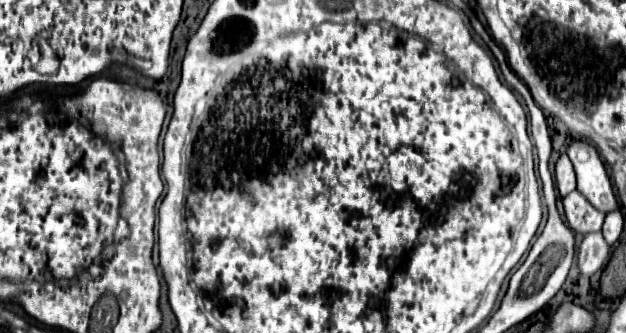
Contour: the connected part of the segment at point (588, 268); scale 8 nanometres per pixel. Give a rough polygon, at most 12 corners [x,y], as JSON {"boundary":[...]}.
{"boundary":[[602,232],[584,236],[578,250],[578,268],[584,276],[602,270],[610,246]]}

